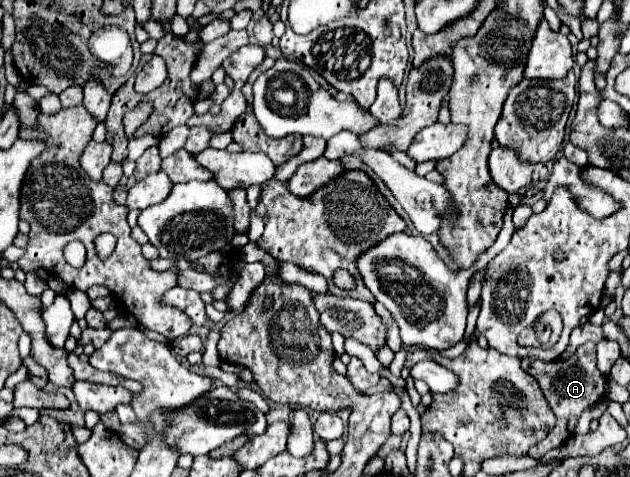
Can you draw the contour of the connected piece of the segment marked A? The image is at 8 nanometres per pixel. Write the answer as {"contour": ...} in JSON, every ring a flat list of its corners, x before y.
{"contour":[[588,341,574,355,570,355,568,359,562,359,562,357,556,359,556,361,540,361,536,357,522,359,522,367,538,381,544,397,548,397,552,401,548,405,552,407,552,411,558,419,556,427,548,433,548,437,528,451,530,457,542,457,550,449,560,447,574,433,574,427,576,427,576,421,578,421,580,413,586,411,588,407,592,407,594,403,598,403,604,397,608,381,606,381,606,375,600,373,594,357,596,357,596,343]]}

